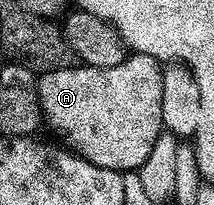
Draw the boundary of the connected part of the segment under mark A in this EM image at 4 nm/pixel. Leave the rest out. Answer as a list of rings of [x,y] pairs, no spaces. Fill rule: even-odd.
[[[133,54],[129,64],[101,72],[56,72],[40,84],[41,117],[76,155],[115,172],[135,172],[164,131],[161,61]]]

